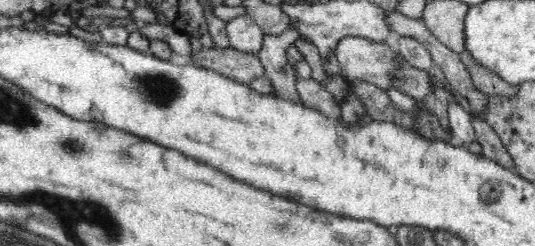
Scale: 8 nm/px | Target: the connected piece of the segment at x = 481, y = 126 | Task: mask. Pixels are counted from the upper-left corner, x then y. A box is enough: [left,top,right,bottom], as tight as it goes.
[471,110,515,169]

